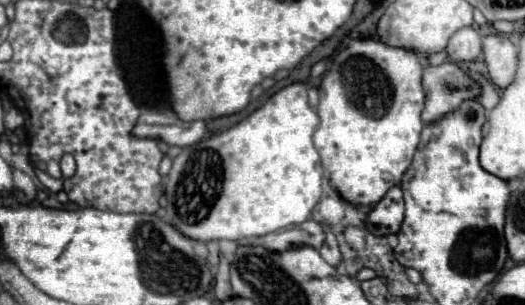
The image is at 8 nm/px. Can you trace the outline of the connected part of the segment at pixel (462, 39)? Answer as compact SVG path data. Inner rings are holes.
M473 27L459 29L447 45L451 61L475 61L481 57L481 35Z

